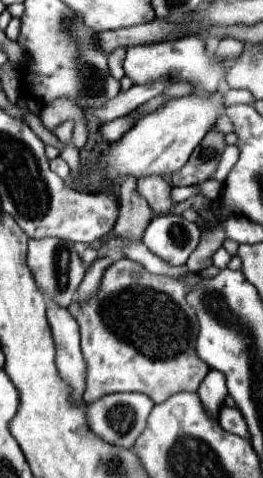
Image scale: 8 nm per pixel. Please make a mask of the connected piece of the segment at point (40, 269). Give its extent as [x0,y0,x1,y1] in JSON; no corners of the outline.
[26,238,84,308]

